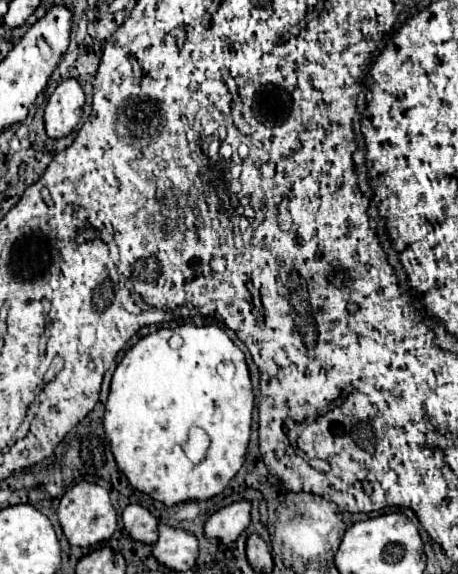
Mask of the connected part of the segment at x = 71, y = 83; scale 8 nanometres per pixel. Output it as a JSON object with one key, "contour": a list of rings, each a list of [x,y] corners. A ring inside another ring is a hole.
{"contour":[[[76,79],[62,81],[48,99],[44,109],[44,123],[48,137],[60,139],[72,133],[82,117],[82,107],[84,107],[84,89],[80,87],[80,83]]]}

